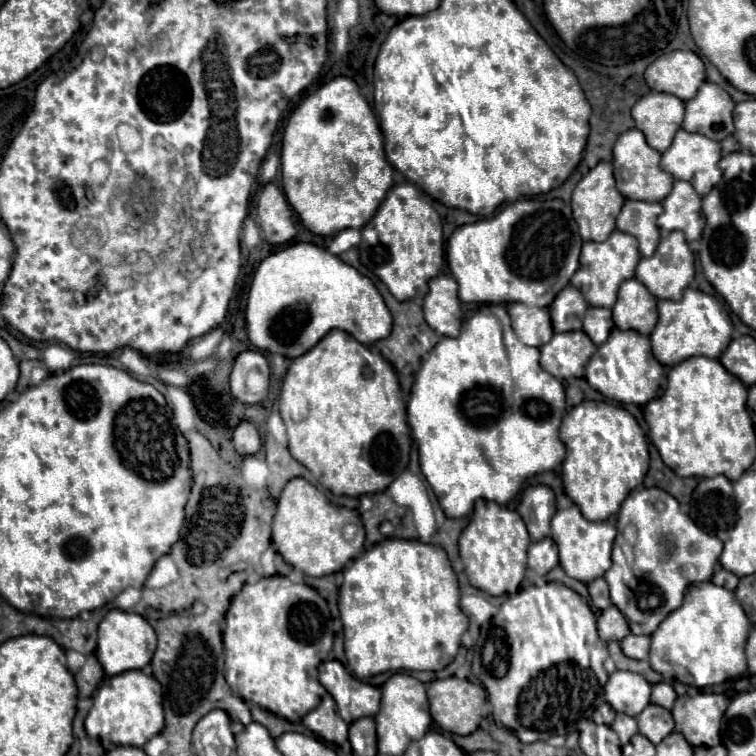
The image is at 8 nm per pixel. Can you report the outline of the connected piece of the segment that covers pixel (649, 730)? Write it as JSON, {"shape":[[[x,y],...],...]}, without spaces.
{"shape":[[[647,705],[639,715],[637,715],[637,723],[639,723],[639,733],[643,733],[651,743],[659,743],[663,737],[667,737],[675,723],[671,717],[671,711],[659,705]]]}

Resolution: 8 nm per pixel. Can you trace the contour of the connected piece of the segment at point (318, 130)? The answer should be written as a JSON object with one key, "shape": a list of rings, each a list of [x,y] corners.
{"shape":[[[337,77],[303,99],[303,103],[289,117],[283,131],[281,149],[283,189],[291,207],[299,213],[303,225],[315,235],[335,235],[343,229],[361,229],[371,221],[377,205],[393,185],[393,167],[385,159],[383,133],[365,97],[353,79]]]}

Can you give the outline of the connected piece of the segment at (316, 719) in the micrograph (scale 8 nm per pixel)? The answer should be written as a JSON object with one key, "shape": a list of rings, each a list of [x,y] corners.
{"shape":[[[325,695],[321,705],[307,713],[303,717],[305,727],[309,727],[313,733],[317,733],[321,739],[331,741],[331,743],[345,743],[347,741],[347,723],[341,721],[341,715],[337,713],[337,705],[333,697]]]}

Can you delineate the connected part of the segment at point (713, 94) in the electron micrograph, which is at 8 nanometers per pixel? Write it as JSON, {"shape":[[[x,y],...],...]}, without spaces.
{"shape":[[[705,81],[697,95],[685,103],[683,129],[707,135],[715,141],[723,141],[735,131],[733,107],[735,103],[723,87]]]}

